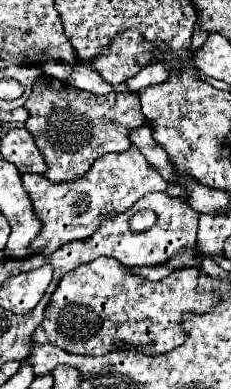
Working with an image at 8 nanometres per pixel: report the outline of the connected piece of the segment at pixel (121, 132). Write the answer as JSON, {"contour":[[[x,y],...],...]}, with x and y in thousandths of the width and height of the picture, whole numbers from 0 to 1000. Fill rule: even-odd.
{"contour":[[[182,193],[104,280],[130,290],[104,326],[147,347],[147,362],[208,424],[190,455],[208,465],[329,465],[364,455],[390,424],[459,393],[528,393],[554,383],[554,342],[632,306],[606,285],[589,239],[485,239],[476,249],[416,249],[251,203]]]}

